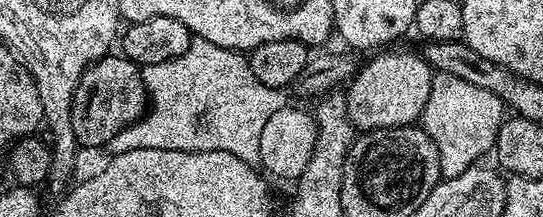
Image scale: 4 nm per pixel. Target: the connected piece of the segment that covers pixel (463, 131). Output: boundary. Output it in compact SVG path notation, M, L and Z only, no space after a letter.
M438 73L432 77L429 99L419 120L437 146L440 173L452 177L469 170L480 159L478 156L488 155L494 149L504 118L505 106L491 91L482 90L464 79Z

